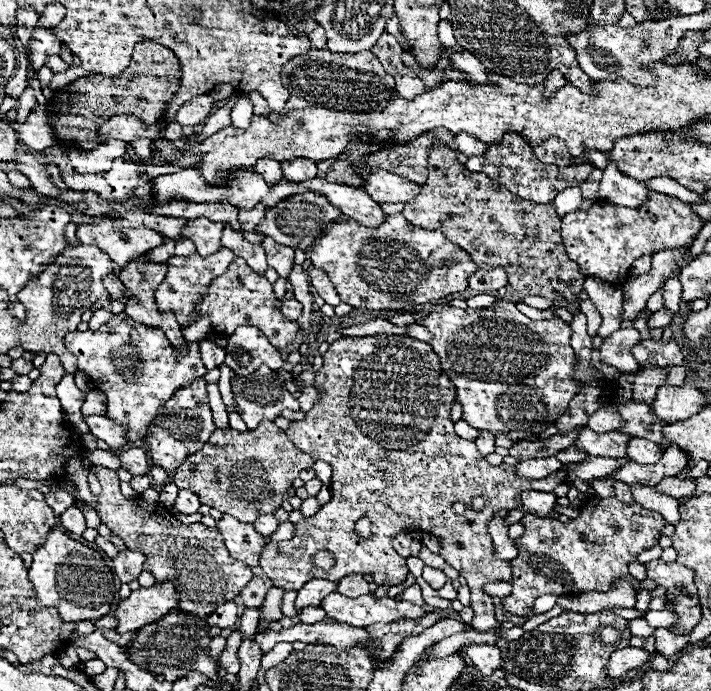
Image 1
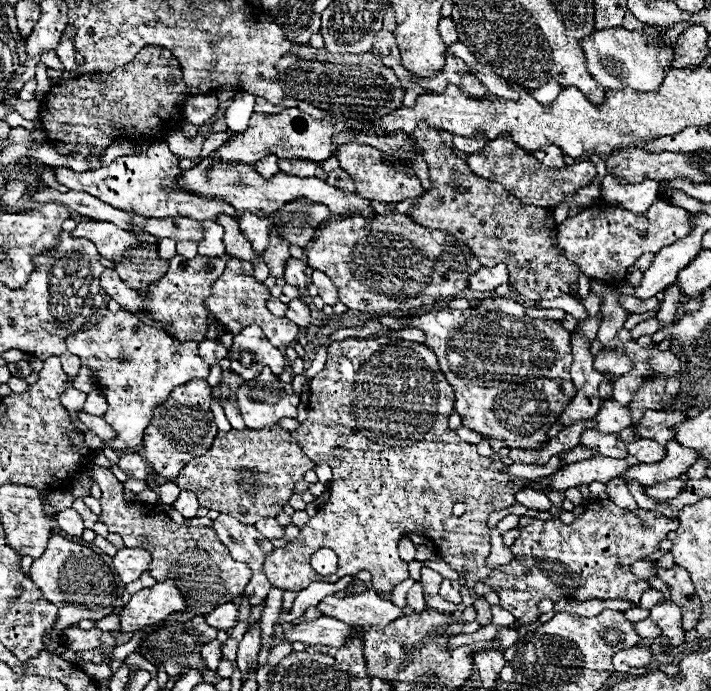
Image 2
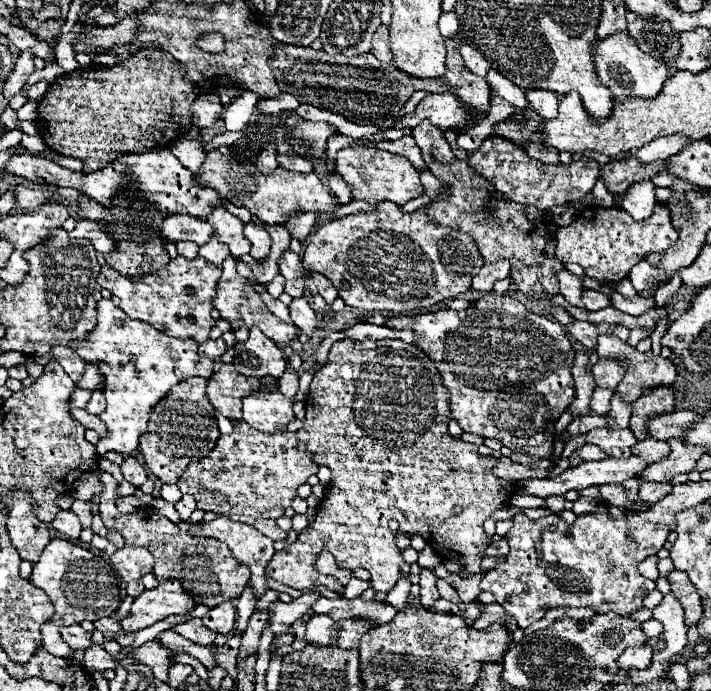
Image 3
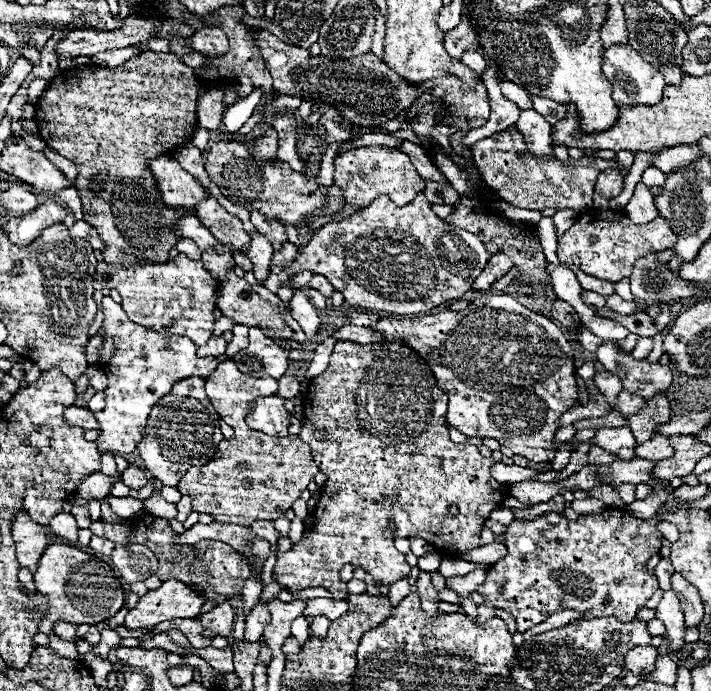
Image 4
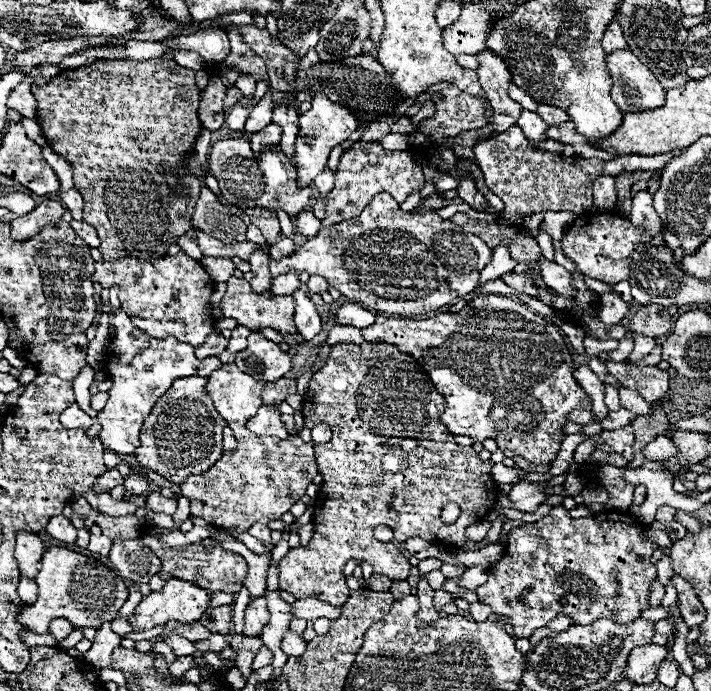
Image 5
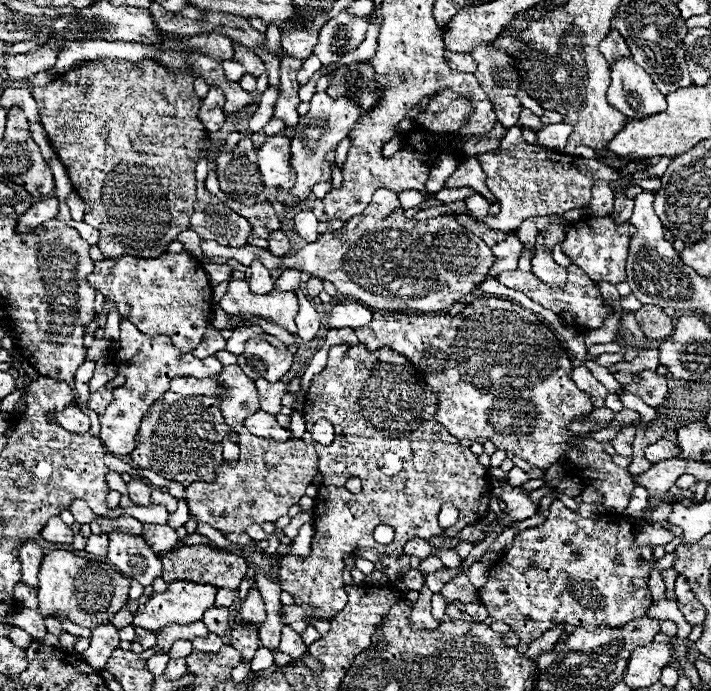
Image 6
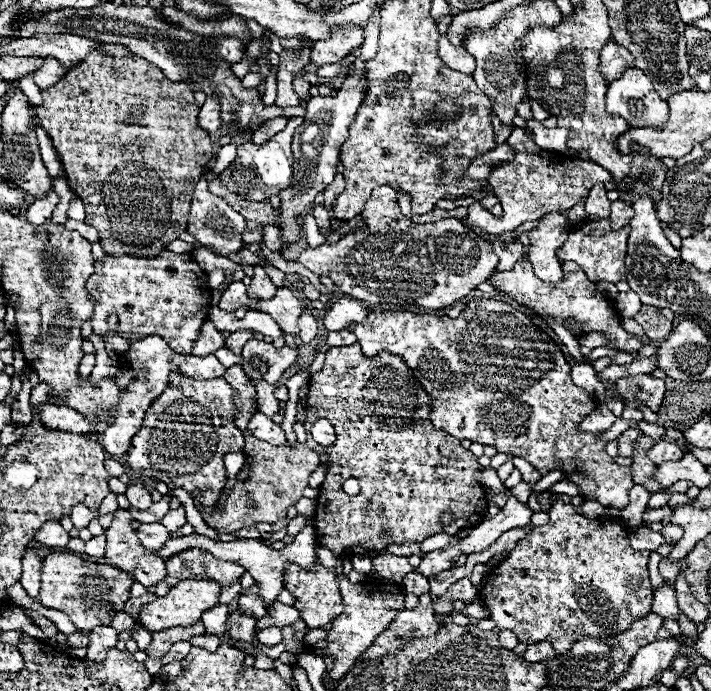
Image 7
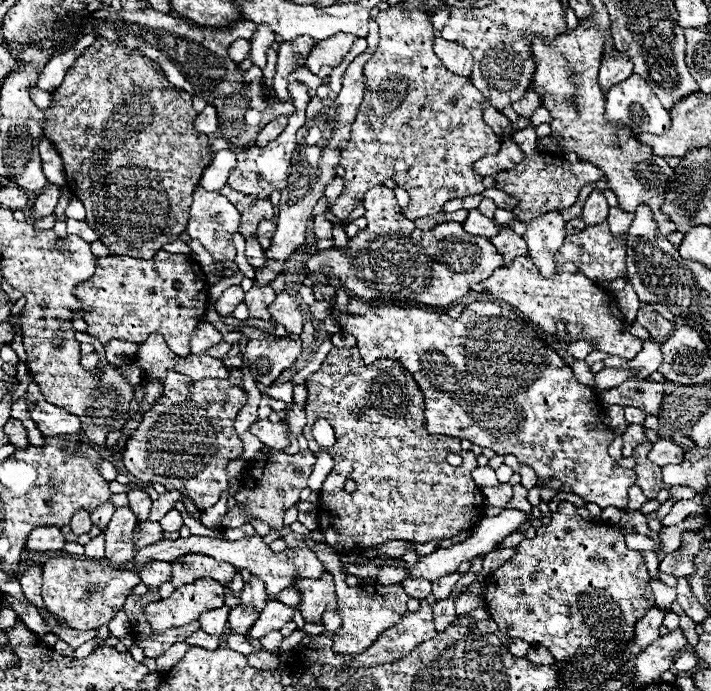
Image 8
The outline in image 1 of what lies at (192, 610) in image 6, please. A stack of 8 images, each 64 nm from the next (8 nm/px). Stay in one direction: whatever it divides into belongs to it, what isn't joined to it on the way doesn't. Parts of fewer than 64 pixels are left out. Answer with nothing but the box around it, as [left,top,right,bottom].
[114,582,178,634]

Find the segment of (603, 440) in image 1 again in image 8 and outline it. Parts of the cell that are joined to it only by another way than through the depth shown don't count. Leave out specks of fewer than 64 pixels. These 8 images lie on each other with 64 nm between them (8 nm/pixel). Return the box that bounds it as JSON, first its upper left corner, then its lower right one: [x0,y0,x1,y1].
[622,424,648,458]

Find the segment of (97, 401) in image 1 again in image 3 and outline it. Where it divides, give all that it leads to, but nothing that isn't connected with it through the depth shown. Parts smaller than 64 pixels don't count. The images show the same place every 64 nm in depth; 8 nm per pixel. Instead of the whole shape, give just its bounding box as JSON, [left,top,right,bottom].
[86,390,106,414]

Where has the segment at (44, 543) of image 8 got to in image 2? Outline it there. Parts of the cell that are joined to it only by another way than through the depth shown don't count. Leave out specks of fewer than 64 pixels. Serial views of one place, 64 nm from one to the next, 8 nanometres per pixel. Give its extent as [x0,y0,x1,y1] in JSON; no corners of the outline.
[56,508,84,538]

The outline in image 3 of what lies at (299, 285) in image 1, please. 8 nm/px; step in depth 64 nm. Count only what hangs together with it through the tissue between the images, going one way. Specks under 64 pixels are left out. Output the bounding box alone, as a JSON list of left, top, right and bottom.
[278,248,306,280]

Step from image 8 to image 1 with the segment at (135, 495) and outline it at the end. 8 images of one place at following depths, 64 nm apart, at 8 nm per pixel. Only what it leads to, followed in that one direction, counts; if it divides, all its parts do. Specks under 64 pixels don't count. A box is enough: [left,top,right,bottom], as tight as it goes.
[120,448,148,476]

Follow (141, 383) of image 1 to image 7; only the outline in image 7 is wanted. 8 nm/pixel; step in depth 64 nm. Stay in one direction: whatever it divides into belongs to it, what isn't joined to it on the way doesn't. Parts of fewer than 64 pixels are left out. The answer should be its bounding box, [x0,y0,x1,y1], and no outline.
[102,336,226,456]

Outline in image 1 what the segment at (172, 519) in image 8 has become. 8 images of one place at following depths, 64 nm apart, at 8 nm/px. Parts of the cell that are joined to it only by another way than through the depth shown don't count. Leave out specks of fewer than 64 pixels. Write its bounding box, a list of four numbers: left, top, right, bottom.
[174,490,200,514]

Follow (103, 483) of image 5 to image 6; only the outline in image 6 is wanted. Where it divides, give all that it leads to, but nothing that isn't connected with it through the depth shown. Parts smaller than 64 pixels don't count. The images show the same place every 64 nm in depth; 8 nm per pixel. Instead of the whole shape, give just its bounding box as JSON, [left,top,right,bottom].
[106,472,126,494]

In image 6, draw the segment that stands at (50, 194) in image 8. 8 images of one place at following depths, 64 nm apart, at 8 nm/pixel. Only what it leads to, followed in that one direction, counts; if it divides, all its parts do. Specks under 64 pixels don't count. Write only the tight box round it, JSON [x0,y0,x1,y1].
[18,198,58,230]

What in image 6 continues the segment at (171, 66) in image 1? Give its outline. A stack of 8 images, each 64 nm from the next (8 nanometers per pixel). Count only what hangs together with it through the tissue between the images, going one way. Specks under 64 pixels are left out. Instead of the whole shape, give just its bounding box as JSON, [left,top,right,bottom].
[34,58,210,258]

